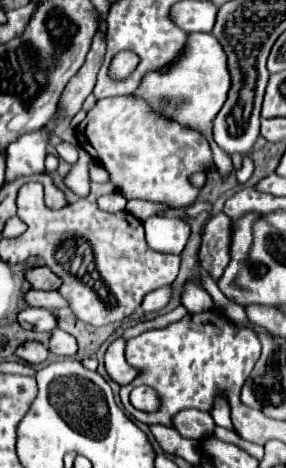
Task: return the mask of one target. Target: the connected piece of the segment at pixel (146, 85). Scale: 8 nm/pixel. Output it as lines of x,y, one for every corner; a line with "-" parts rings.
190,34
184,54
180,54
170,66
158,72
150,72
144,76
140,88
134,96
144,98
158,112
164,112
168,118
186,124
190,128
200,130
210,140
214,152
214,164
218,176
224,180
232,172
232,160
224,154
212,140
212,120
220,112
226,102
230,90
230,72
226,64
226,54
222,52
222,44
212,34

